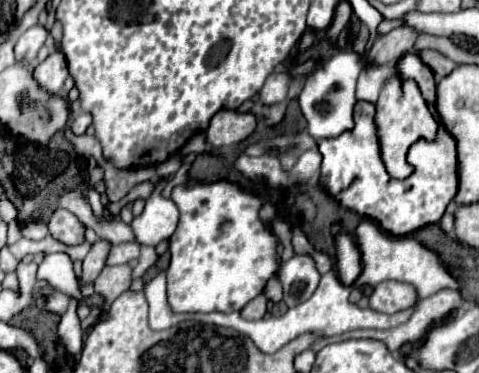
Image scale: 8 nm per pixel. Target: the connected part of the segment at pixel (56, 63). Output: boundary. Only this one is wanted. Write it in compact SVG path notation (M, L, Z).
M63 52L49 54L33 70L33 78L37 86L41 86L41 90L45 90L47 94L59 94L67 76L69 76L69 70L67 70L67 60Z

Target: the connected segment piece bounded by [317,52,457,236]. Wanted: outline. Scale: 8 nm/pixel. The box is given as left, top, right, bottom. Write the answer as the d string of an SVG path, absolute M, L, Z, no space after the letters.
M405 52L395 64L399 80L415 80L431 114L435 116L439 128L435 140L417 140L409 148L409 164L413 166L411 176L405 180L391 178L379 150L377 126L375 126L375 106L371 102L355 104L355 128L343 132L341 136L319 140L317 150L321 152L321 176L319 184L323 190L335 198L341 206L357 212L359 216L375 220L385 232L393 236L407 236L423 226L437 224L447 208L447 204L457 194L457 148L451 134L445 130L435 108L435 78L427 64L421 62L417 54Z

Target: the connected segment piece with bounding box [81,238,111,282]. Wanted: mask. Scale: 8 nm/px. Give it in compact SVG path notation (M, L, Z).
M101 238L91 246L89 254L83 260L83 274L81 274L83 282L93 282L99 276L99 272L105 266L105 260L107 260L109 252L111 252L111 242L109 240Z

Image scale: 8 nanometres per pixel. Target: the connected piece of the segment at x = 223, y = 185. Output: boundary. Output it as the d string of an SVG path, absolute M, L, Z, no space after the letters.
M231 182L179 184L171 192L179 208L179 224L169 240L171 262L167 268L169 304L175 312L233 312L263 292L267 280L277 272L277 238L259 220L263 198L241 190Z

